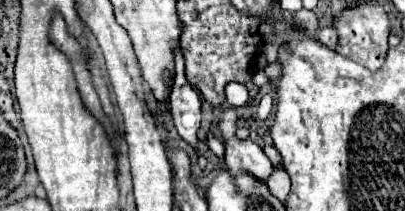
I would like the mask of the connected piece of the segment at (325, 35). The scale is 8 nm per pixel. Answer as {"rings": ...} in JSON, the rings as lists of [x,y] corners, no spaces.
{"rings":[[[326,26],[326,28],[322,28],[322,30],[318,32],[318,40],[320,40],[324,46],[328,46],[328,48],[336,48],[338,34],[336,34],[336,30],[334,30],[332,26]]]}

